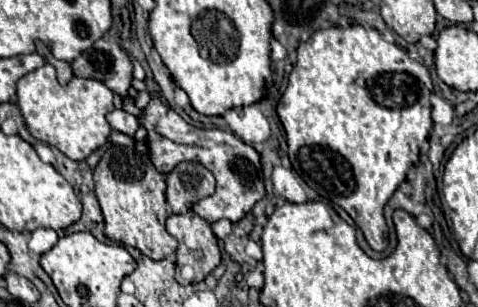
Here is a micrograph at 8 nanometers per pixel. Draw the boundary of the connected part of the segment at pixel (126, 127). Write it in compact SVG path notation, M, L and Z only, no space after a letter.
M115 109L115 111L111 111L111 113L107 115L107 121L109 121L109 125L111 125L115 131L125 133L125 135L129 135L129 137L133 137L135 131L137 131L137 127L139 127L137 117L129 115L129 113L123 111L123 109Z

